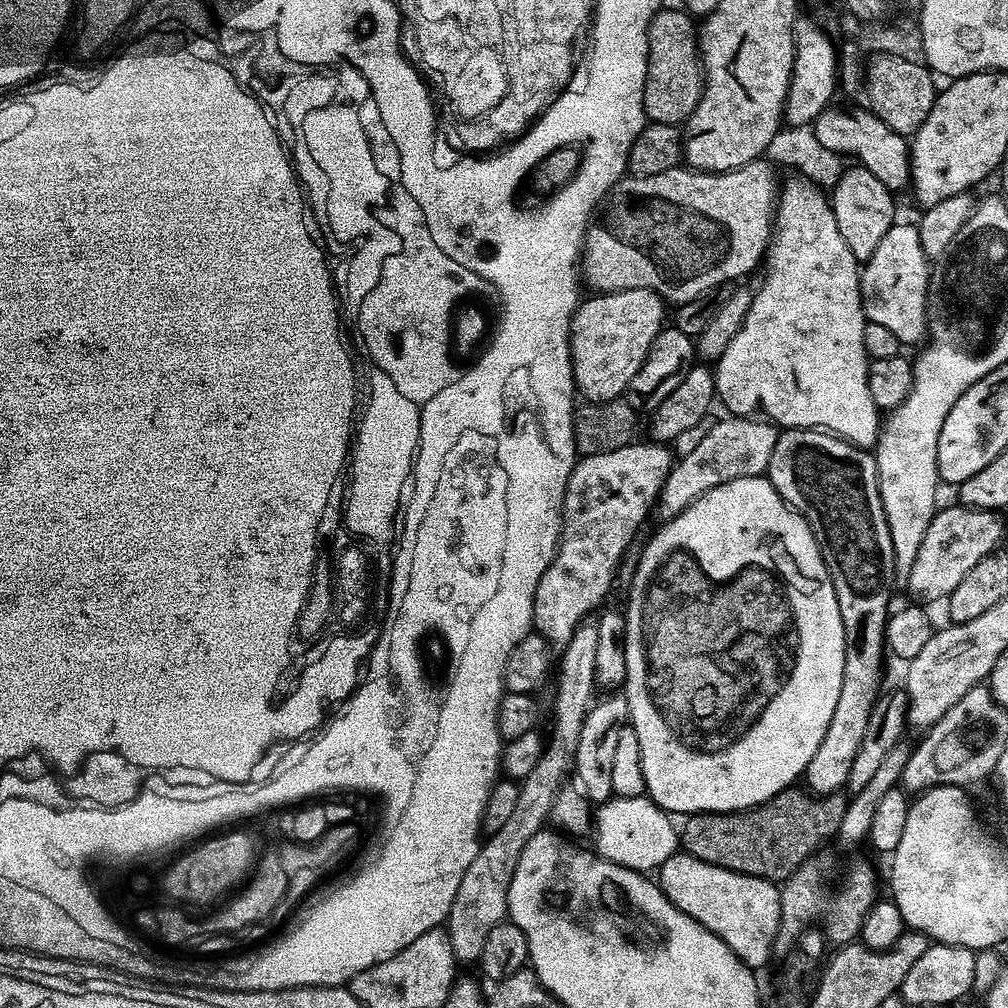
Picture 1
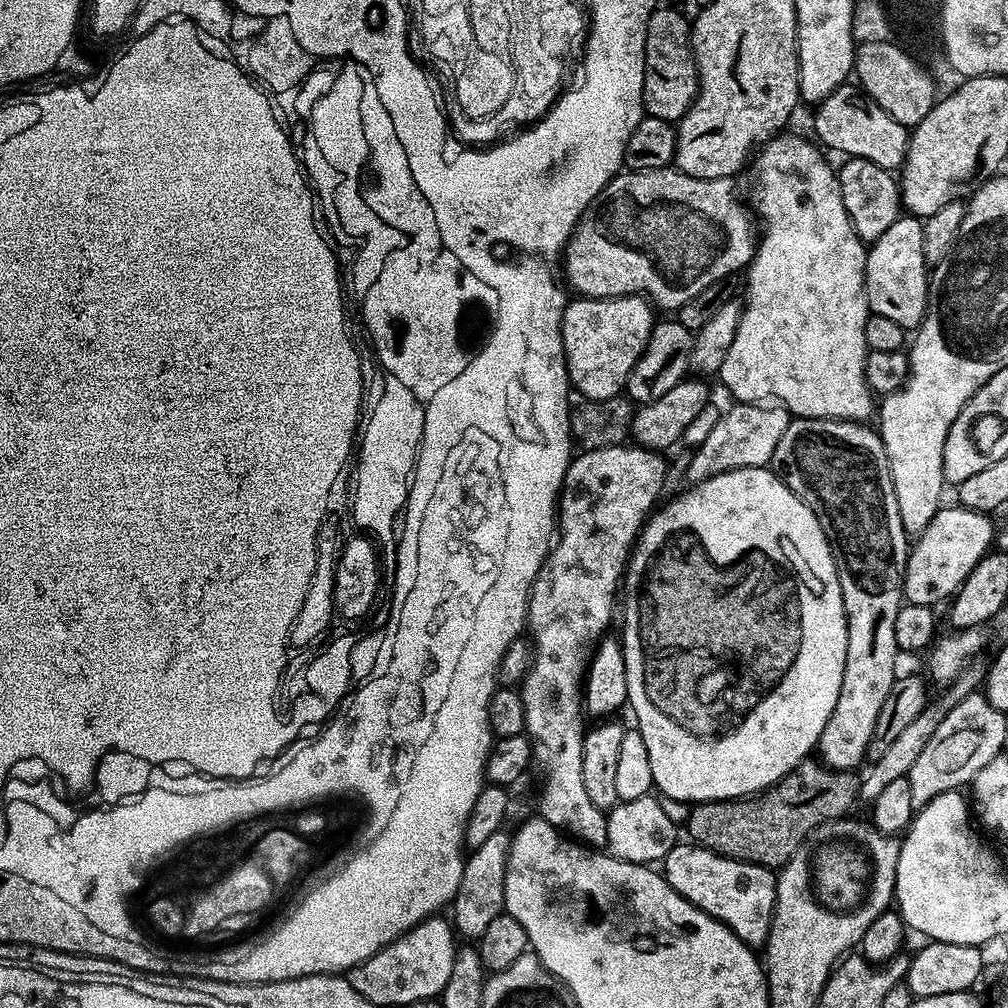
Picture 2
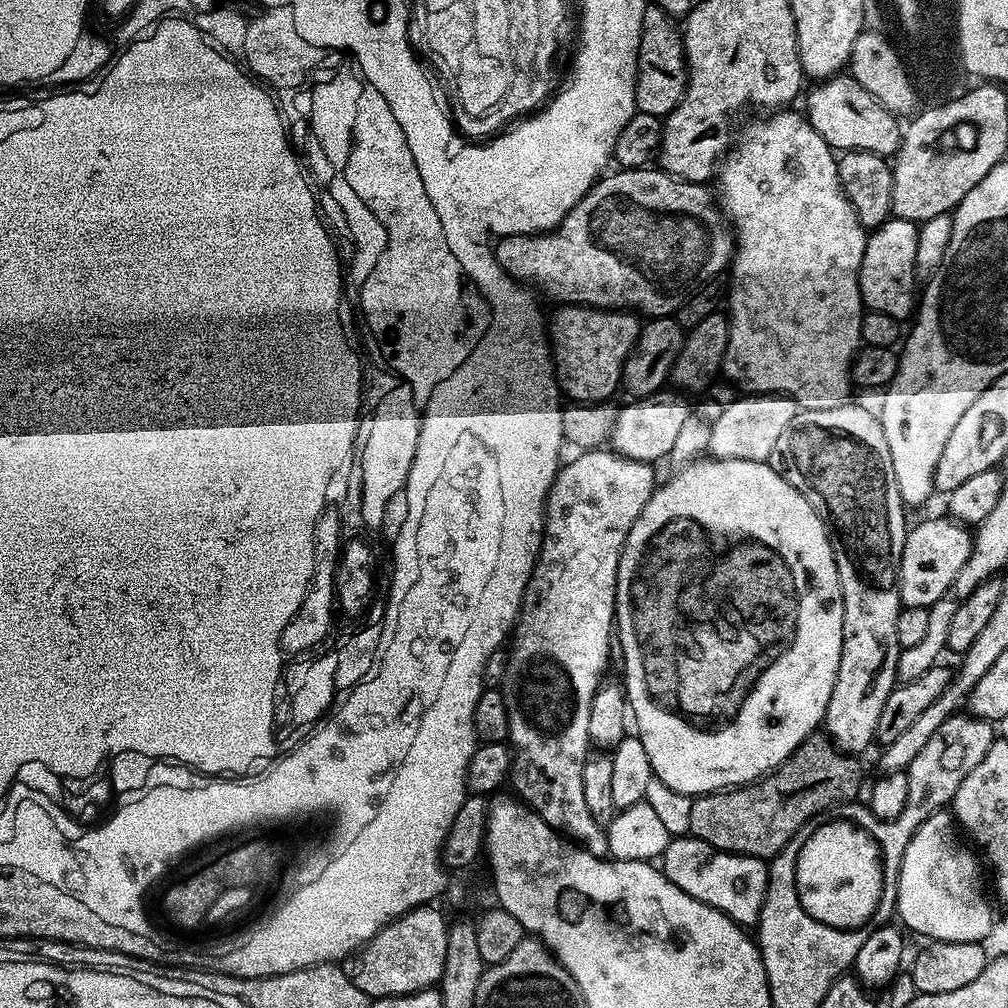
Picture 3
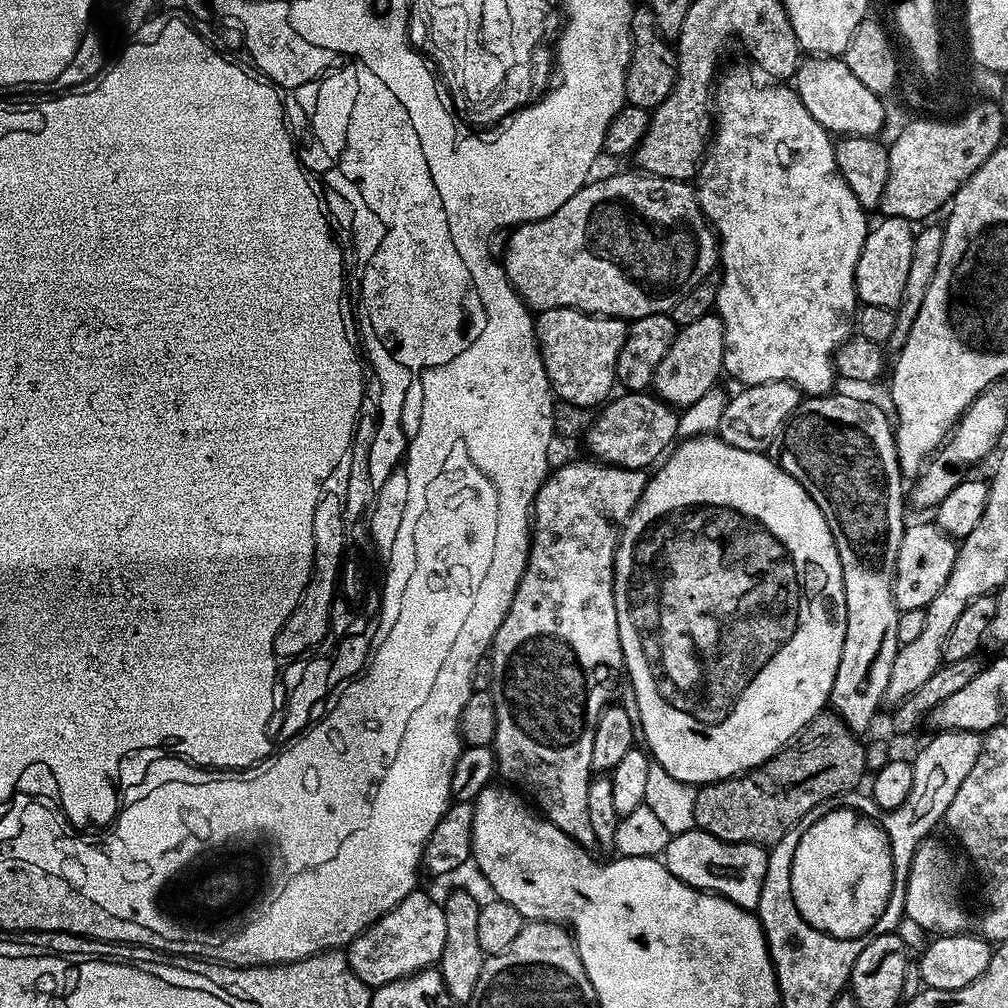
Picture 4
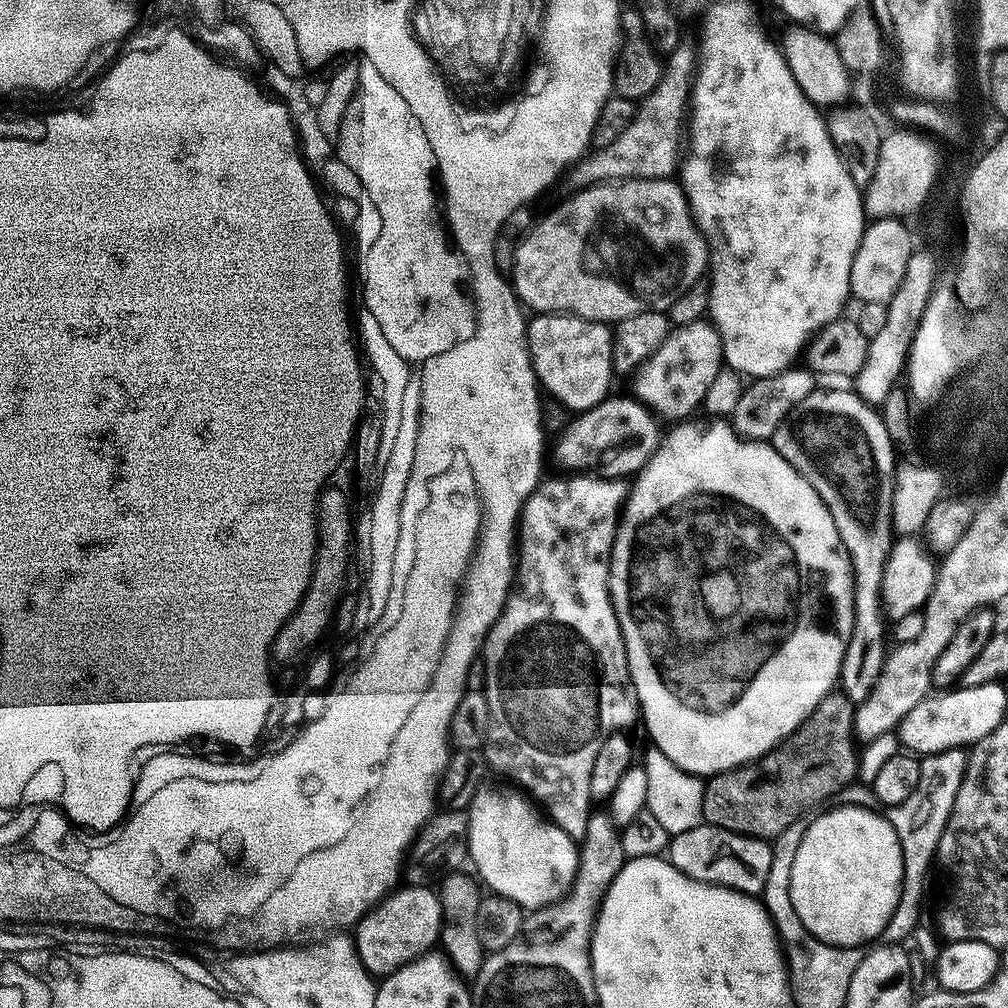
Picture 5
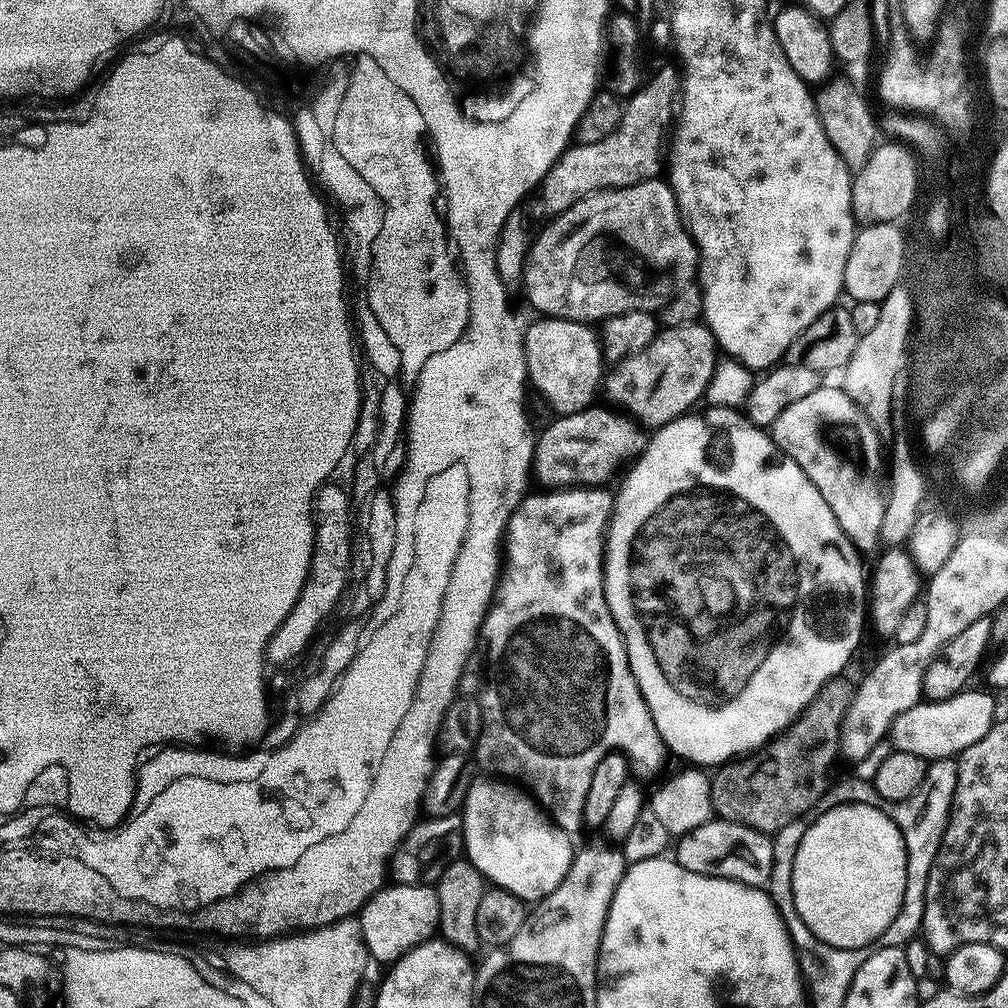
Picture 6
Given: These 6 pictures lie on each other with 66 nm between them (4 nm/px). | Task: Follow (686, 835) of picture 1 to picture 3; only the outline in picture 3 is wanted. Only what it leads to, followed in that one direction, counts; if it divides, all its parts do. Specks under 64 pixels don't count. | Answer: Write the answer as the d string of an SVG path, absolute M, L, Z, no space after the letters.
M813 734L780 767L750 784L695 797L690 806L688 832L721 852L771 858L785 848L792 835L831 804L844 804L860 792L864 768L857 757L842 754L824 734Z

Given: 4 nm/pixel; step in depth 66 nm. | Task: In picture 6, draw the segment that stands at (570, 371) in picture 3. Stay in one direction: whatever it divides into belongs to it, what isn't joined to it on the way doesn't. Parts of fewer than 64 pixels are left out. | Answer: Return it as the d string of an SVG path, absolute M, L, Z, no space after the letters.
M536 318L532 325L523 329L524 357L528 368L572 368L576 372L576 400L584 400L588 405L595 401L596 391L601 391L606 376L605 350L601 337L595 327L579 324L576 320L558 320L555 318Z

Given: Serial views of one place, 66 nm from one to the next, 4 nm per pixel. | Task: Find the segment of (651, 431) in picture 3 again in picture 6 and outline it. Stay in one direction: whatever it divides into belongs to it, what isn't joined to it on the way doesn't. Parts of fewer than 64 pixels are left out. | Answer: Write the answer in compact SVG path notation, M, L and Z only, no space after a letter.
M596 407L557 415L557 420L541 436L539 433L535 437L532 470L535 479L540 479L545 489L603 485L608 482L604 480L610 479L620 467L623 469L643 452L646 432L631 415L619 416L611 412L616 411L611 407Z

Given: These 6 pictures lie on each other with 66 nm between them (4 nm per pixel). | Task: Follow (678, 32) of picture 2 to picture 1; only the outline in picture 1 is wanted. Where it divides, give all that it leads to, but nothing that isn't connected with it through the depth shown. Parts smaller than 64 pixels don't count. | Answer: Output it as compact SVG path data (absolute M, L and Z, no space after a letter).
M660 9L648 28L647 80L644 87L644 113L651 123L685 123L704 94L704 62L700 54L698 26L687 9Z

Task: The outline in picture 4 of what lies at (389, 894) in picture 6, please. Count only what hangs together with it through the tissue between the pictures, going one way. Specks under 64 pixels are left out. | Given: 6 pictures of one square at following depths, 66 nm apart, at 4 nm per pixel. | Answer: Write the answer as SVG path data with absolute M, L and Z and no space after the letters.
M417 890L402 898L385 916L378 917L361 936L353 938L347 945L346 959L352 973L375 990L439 965L445 946L446 914L441 901L431 900L423 890Z

